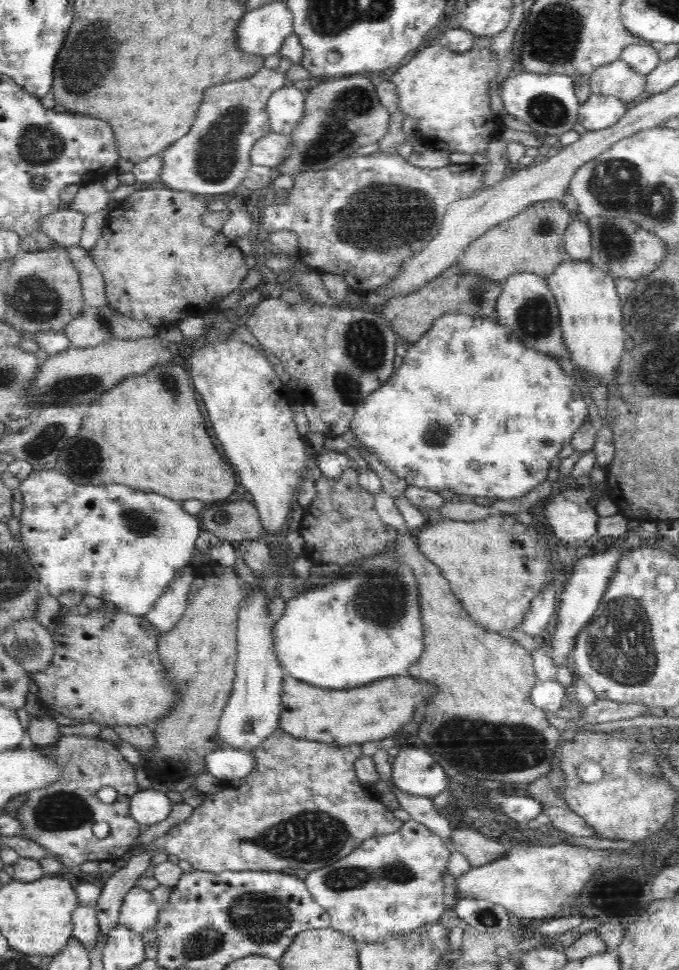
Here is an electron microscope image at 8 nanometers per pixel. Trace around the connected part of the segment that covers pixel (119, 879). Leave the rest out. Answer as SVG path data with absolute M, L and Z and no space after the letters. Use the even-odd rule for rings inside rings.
M148 851L139 855L132 855L126 866L120 867L104 883L101 895L97 898L98 925L100 925L100 936L108 934L117 924L119 908L124 900L125 894L135 887L138 878L150 866L150 860L156 855L156 851Z

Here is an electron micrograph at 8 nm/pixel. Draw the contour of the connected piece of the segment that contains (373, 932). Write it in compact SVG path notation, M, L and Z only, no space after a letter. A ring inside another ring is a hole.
M415 820L402 824L400 830L364 839L356 850L336 863L309 872L305 885L315 901L330 915L331 927L350 937L358 944L380 942L390 935L411 933L421 926L439 921L444 905L442 874L447 870L450 847L441 836Z

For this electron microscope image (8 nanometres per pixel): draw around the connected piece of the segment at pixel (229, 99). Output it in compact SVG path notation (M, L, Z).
M283 58L276 70L263 67L250 78L242 78L208 88L206 94L204 94L204 102L200 106L200 112L196 116L194 126L182 138L163 150L164 158L162 158L160 182L166 188L201 194L207 196L207 198L219 198L225 193L232 194L238 186L243 184L248 168L252 165L250 160L252 147L258 139L271 131L267 103L275 90L284 87L285 75L293 64L292 61Z

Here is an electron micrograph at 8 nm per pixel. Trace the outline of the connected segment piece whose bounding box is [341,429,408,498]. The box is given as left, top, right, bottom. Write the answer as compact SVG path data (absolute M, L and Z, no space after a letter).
M348 429L341 437L349 443L351 447L356 448L359 451L359 454L370 464L370 469L380 477L382 489L385 494L394 498L403 496L406 487L408 486L406 480L402 480L397 474L394 474L389 468L386 468L372 451L356 440L356 437L351 430Z

